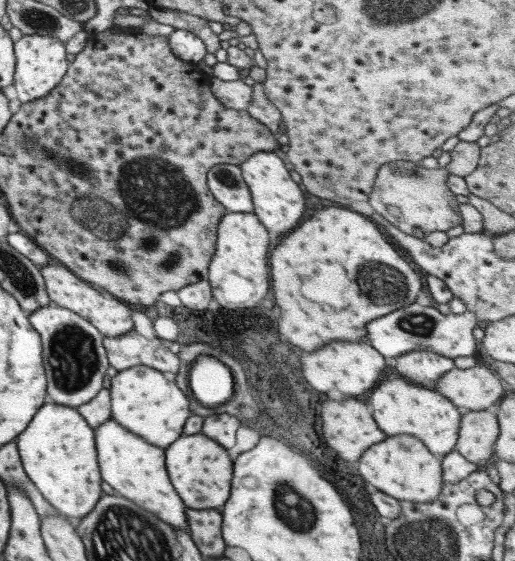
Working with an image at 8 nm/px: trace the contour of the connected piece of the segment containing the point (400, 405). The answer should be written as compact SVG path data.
M384 375L370 390L366 403L378 428L386 436L407 434L416 437L434 456L440 457L452 451L456 444L460 415L456 406L436 390L411 383L400 375Z

